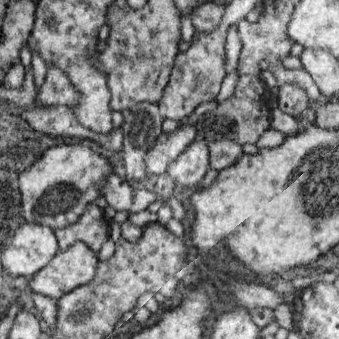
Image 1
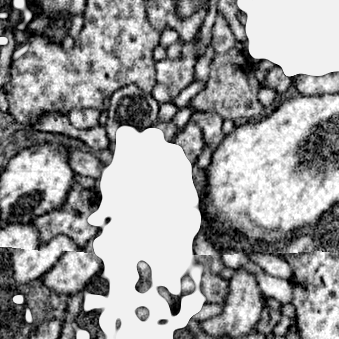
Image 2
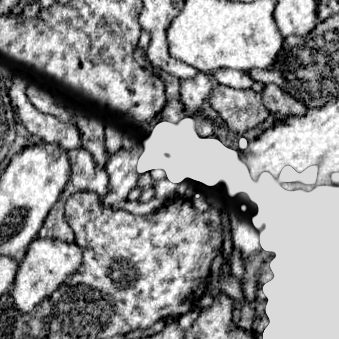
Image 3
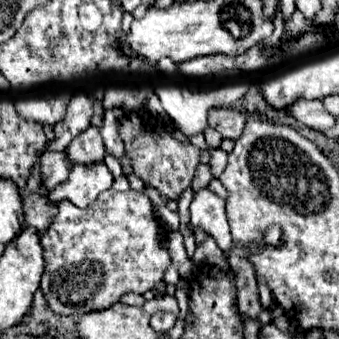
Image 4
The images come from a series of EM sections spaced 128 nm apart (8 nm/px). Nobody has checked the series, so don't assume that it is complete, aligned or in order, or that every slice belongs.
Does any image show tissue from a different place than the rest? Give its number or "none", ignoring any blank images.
none

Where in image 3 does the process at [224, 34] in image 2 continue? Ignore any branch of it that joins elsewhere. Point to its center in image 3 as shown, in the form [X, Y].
[194, 91]

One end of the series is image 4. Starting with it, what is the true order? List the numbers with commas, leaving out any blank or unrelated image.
4, 3, 2, 1

